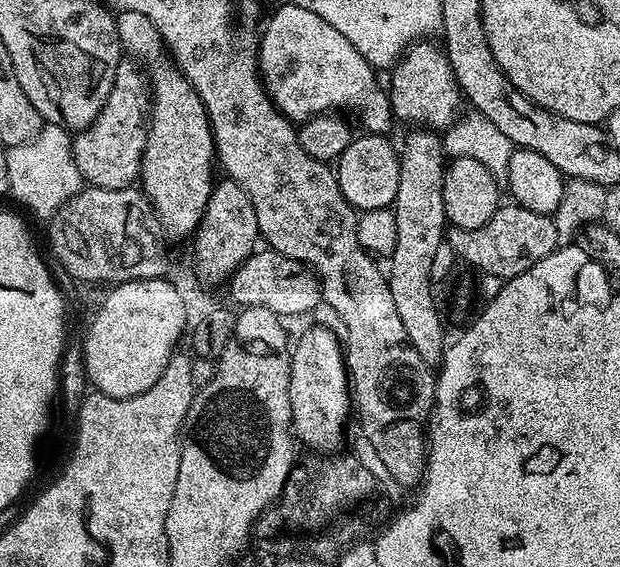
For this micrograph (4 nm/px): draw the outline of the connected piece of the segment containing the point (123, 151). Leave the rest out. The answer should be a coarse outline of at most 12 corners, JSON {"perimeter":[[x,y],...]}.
{"perimeter":[[119,64],[100,114],[72,140],[87,185],[139,179],[152,88]]}

